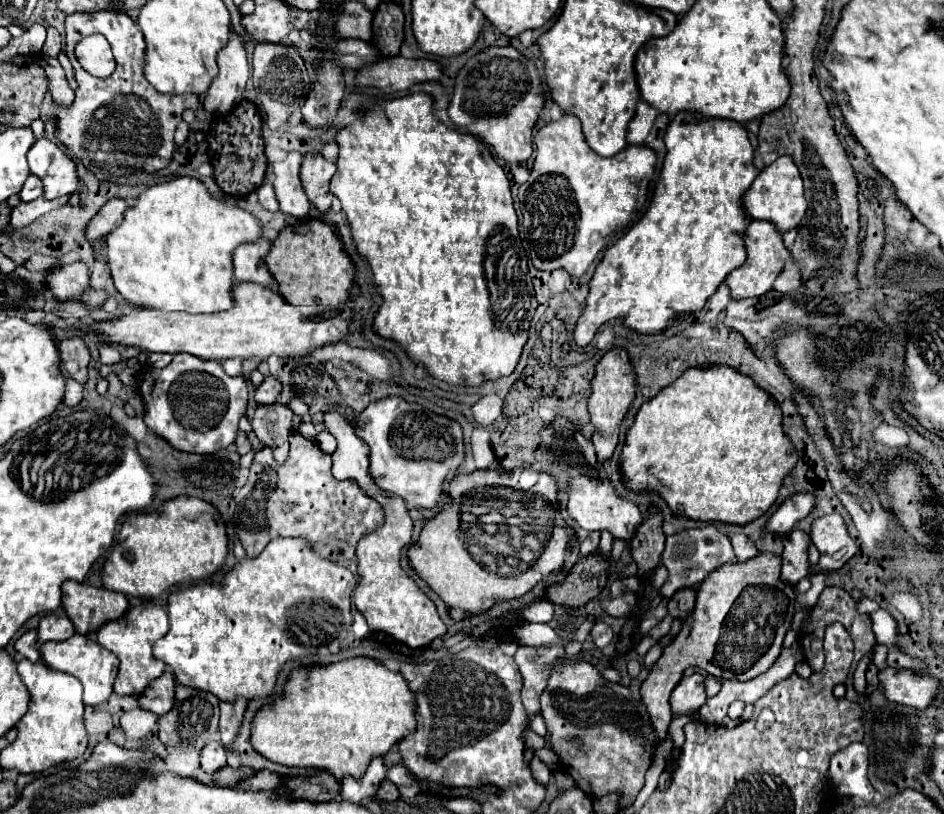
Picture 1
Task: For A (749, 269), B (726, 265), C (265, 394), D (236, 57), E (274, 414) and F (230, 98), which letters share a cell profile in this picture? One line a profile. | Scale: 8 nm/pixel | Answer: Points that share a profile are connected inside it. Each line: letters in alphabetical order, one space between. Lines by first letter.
A
B
C
D F
E

